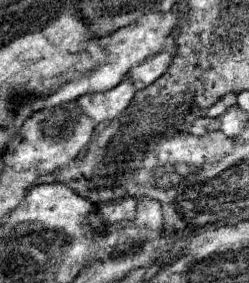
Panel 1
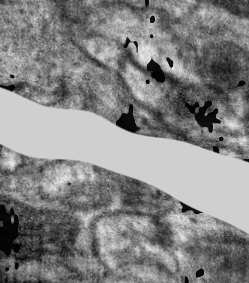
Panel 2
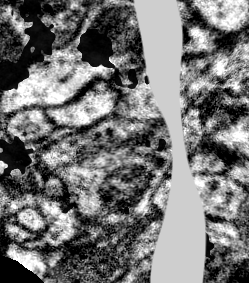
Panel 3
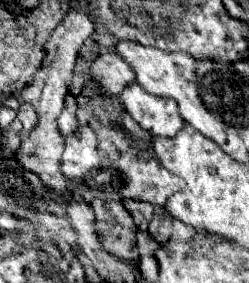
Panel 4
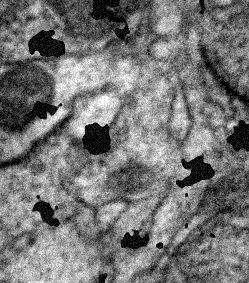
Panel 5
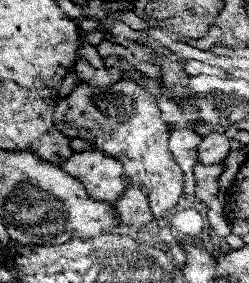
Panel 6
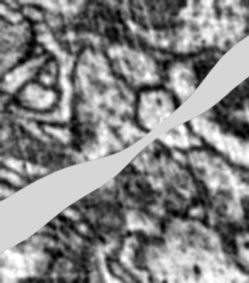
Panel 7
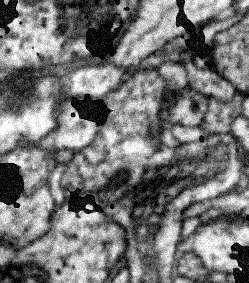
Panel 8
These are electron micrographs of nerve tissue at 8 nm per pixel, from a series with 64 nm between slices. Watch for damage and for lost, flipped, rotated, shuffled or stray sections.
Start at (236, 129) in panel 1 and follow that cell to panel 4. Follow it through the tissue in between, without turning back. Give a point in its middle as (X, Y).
(28, 116)

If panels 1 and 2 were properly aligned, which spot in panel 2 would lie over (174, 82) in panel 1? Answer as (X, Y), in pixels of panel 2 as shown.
(77, 64)

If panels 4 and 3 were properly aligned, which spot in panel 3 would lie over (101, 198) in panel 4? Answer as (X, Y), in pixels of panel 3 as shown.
(153, 190)

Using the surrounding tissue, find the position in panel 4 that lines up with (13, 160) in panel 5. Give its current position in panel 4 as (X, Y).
(235, 160)

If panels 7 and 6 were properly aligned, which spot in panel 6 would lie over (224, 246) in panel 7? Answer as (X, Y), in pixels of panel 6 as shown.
(19, 79)

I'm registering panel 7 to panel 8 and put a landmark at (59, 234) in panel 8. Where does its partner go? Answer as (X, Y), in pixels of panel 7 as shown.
(202, 252)

